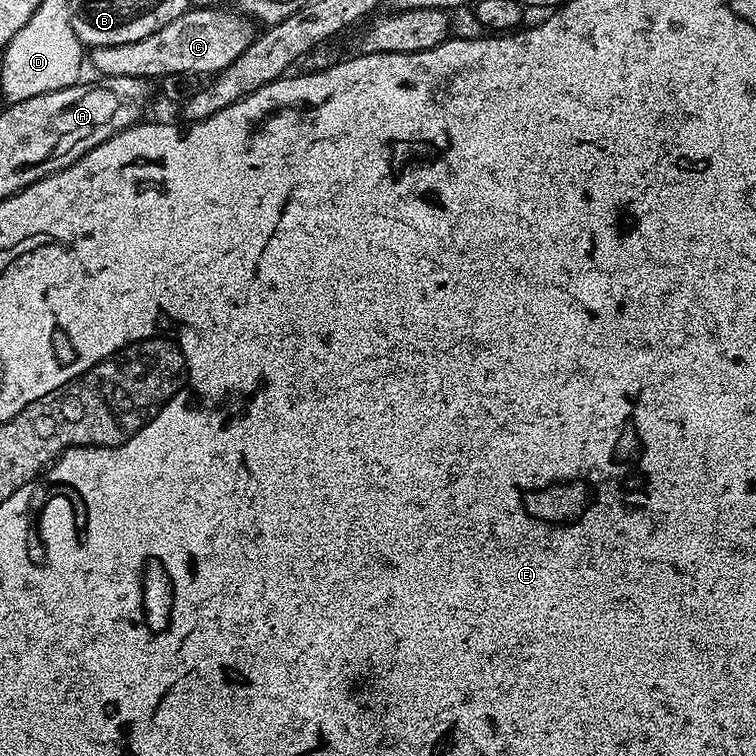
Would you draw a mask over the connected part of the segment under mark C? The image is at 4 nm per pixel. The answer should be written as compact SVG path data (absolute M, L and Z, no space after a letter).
M189 7L174 22L166 22L162 30L138 38L138 42L122 42L118 46L98 46L91 49L90 64L100 71L101 77L138 78L149 82L170 74L215 74L221 72L254 39L253 21L241 15L239 11L227 12L224 8Z

